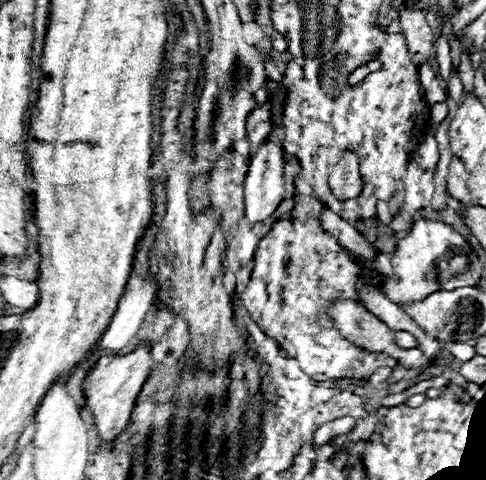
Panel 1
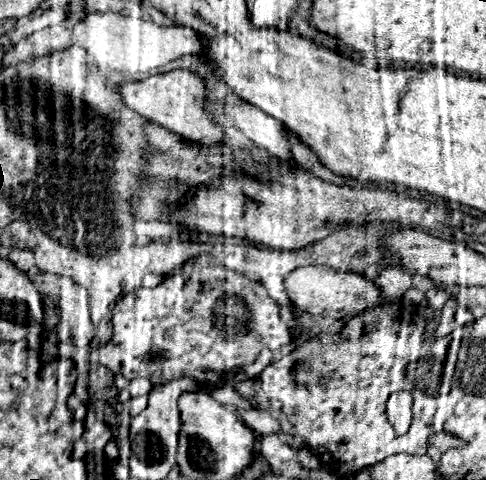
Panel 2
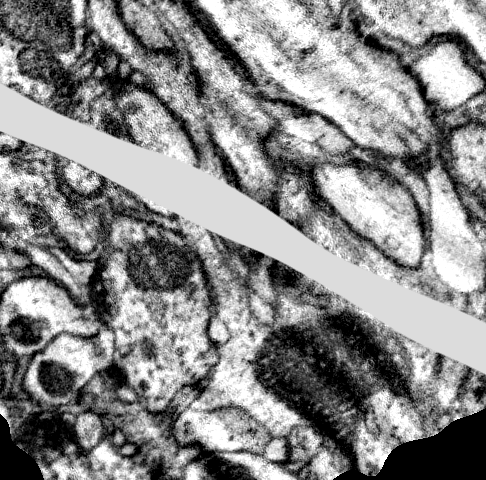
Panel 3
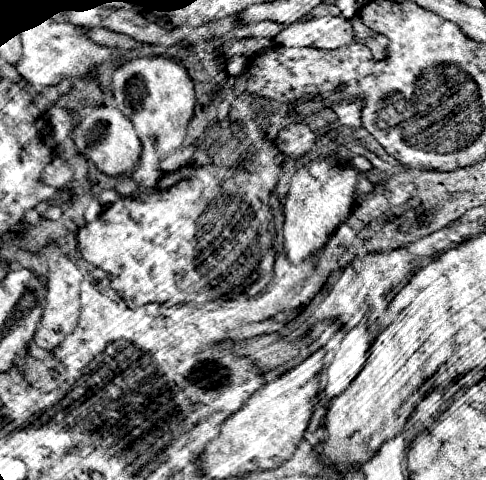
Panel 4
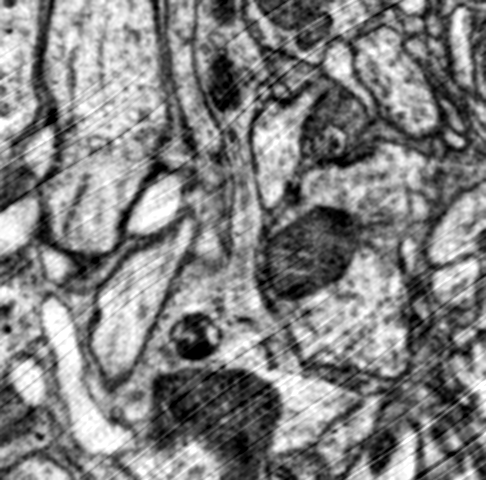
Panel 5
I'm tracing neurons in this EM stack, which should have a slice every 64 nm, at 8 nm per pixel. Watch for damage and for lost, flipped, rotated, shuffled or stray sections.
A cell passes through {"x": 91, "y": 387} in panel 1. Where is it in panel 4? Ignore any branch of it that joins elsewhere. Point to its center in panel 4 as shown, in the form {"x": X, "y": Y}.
{"x": 264, "y": 433}

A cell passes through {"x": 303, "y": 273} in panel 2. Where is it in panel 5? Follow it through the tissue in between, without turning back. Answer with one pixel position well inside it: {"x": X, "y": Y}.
{"x": 275, "y": 145}

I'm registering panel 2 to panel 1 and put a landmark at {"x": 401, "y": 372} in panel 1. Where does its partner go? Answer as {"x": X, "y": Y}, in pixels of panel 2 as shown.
{"x": 104, "y": 384}

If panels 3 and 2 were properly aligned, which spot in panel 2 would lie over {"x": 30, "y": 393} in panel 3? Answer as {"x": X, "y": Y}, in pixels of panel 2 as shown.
{"x": 145, "y": 479}

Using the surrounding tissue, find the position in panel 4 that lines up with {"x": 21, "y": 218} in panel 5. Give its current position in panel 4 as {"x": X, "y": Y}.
{"x": 388, "y": 456}

